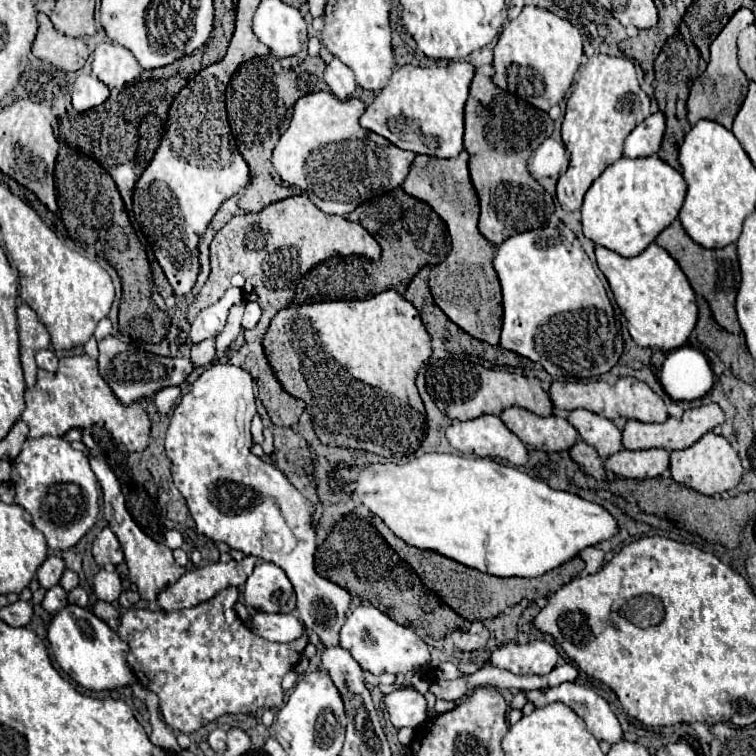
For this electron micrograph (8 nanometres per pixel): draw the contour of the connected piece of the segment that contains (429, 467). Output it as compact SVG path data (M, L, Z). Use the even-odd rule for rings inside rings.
M425 453L407 463L363 463L349 465L337 461L327 473L331 491L349 491L359 505L365 505L379 517L399 539L417 549L431 549L465 567L495 575L495 577L539 577L571 557L581 549L605 541L615 535L615 519L597 503L585 501L567 491L549 489L543 481L501 465L493 459L459 457L449 453Z

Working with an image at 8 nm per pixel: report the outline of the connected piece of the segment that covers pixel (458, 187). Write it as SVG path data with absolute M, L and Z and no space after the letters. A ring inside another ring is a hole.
M461 151L455 159L435 159L429 155L417 155L403 183L403 191L431 205L431 209L447 223L451 235L451 253L429 273L429 287L435 303L455 325L459 325L471 337L489 345L499 345L503 307L499 279L497 273L493 273L491 265L497 247L483 239L477 229L479 199L469 179L467 159L467 151Z

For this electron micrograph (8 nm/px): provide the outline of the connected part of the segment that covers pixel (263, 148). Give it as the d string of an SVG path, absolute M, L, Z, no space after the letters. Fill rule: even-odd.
M259 57L249 63L245 63L231 79L231 93L227 91L227 117L229 127L235 137L235 147L243 155L243 159L249 165L251 183L245 187L245 191L239 197L239 209L245 213L261 211L263 207L281 201L285 197L301 195L303 191L295 187L287 187L279 175L275 173L271 165L271 151L277 145L279 137L285 133L291 121L293 105L299 97L327 91L327 83L323 79L325 61L317 57L305 57L297 67L283 71L279 63L273 57Z

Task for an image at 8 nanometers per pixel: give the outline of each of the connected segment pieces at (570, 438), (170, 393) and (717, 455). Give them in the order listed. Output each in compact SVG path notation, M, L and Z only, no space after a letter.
M509 407L501 413L501 421L525 445L545 453L567 451L577 441L577 431L563 417L539 417L521 407Z
M163 387L161 391L157 391L157 395L155 395L157 411L159 413L169 413L179 395L181 395L181 389L179 387Z
M711 431L707 435L703 435L695 445L681 449L681 451L673 451L669 469L671 469L671 477L677 483L681 483L701 495L719 495L723 491L733 489L739 483L741 473L743 473L737 451L729 445L729 441L725 437L715 435Z

